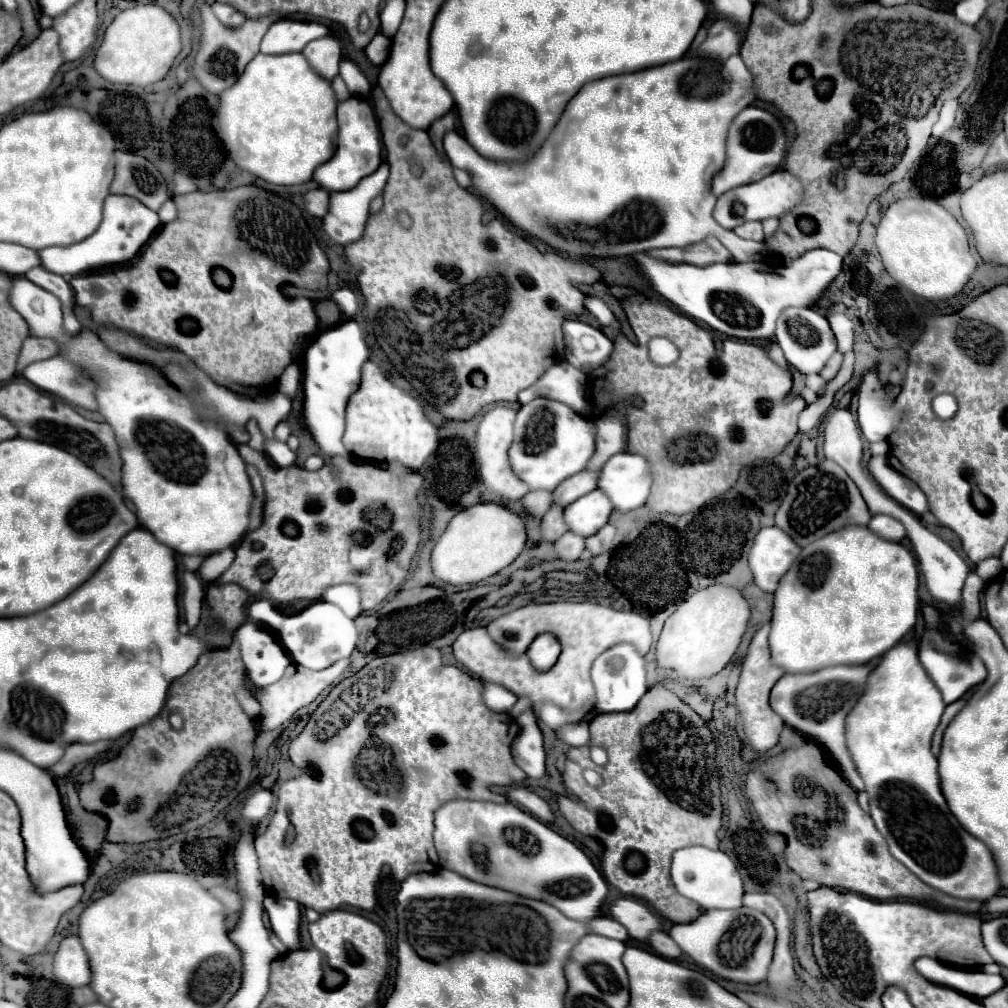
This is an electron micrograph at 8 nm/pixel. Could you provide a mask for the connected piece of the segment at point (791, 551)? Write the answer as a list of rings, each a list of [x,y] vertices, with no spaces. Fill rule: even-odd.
[[[764,527],[754,537],[754,545],[748,553],[748,565],[754,575],[754,583],[774,593],[782,575],[790,569],[792,561],[800,555],[800,547],[778,527]]]

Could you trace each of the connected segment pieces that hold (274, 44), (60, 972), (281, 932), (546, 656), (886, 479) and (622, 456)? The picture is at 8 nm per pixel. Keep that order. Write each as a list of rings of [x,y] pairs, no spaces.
[[[289,18],[276,21],[264,35],[260,51],[266,55],[282,55],[282,53],[296,53],[308,41],[318,37],[328,37],[328,27],[312,21],[301,21]]]
[[[78,937],[62,939],[62,943],[54,955],[52,971],[56,975],[56,981],[62,985],[68,985],[68,987],[84,987],[90,983],[88,957],[86,957]]]
[[[266,897],[264,909],[268,911],[272,931],[278,935],[278,939],[290,949],[300,949],[300,905],[292,899],[276,899]]]
[[[542,633],[536,637],[536,641],[532,641],[526,653],[534,669],[548,671],[556,663],[556,657],[560,655],[560,643],[550,633]]]
[[[872,457],[868,461],[868,471],[876,479],[876,483],[902,507],[910,509],[916,515],[928,511],[928,501],[922,489],[912,479],[892,469],[886,457]]]
[[[618,453],[610,457],[598,477],[598,487],[620,513],[642,507],[650,493],[650,485],[650,463],[632,453]]]

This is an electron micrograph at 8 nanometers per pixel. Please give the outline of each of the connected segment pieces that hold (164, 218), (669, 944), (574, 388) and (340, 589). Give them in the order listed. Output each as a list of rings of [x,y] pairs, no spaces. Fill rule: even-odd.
[[[166,201],[160,209],[158,209],[158,217],[162,223],[170,223],[172,219],[176,219],[176,207],[172,201]]]
[[[656,931],[652,933],[652,937],[648,937],[648,945],[652,947],[652,951],[660,957],[666,959],[678,959],[680,957],[680,947],[672,941],[672,937],[666,931]]]
[[[560,361],[548,367],[534,385],[520,391],[518,401],[524,405],[534,401],[536,397],[548,397],[568,405],[570,409],[586,417],[592,413],[592,407],[584,397],[584,389],[586,389],[586,375],[568,361]]]
[[[336,585],[336,587],[330,587],[330,589],[324,591],[322,599],[338,605],[338,607],[340,607],[348,617],[352,617],[352,619],[362,613],[358,589],[356,589],[354,585]]]

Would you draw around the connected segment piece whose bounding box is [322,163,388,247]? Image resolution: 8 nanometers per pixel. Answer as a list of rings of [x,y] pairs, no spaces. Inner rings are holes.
[[[382,163],[378,167],[376,173],[364,177],[354,189],[350,191],[342,191],[342,193],[330,193],[330,207],[328,207],[328,213],[326,217],[322,219],[322,227],[326,231],[326,235],[336,241],[338,245],[350,245],[354,241],[358,241],[364,233],[364,225],[366,225],[366,219],[370,215],[370,201],[382,193],[384,185],[386,185],[386,179],[388,179],[388,165]]]

